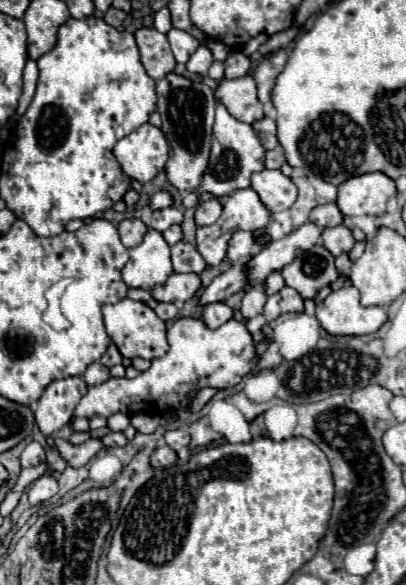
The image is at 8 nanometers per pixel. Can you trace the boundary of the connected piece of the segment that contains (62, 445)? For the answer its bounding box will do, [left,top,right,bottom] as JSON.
[54,438,103,467]

